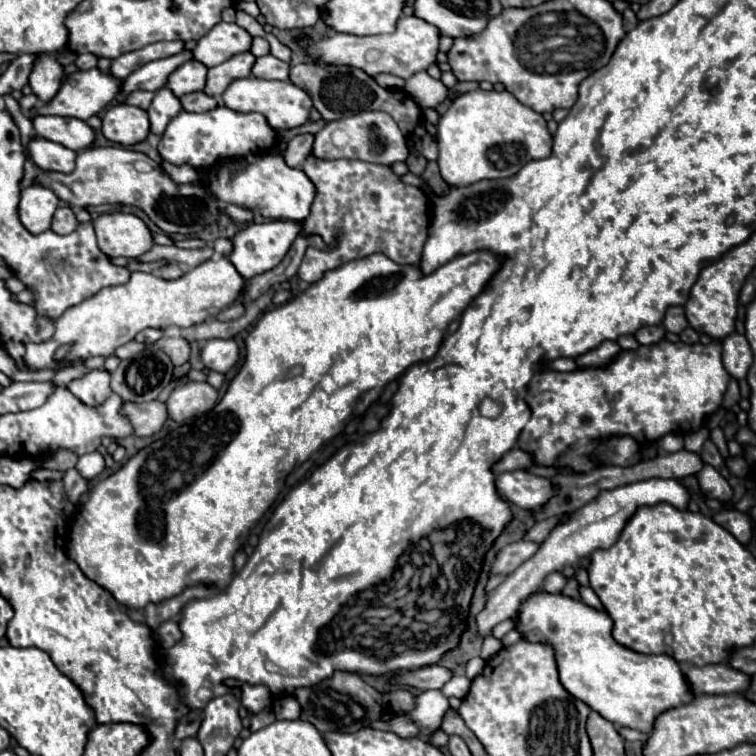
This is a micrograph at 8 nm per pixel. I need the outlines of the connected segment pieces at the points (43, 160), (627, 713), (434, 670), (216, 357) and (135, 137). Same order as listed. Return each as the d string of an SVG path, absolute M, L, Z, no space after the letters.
M42 137L30 139L28 155L44 171L72 171L72 159L76 159L72 149Z
M536 591L536 595L520 607L518 627L524 627L528 641L550 643L554 647L560 683L566 691L618 727L652 733L658 715L694 699L690 683L672 655L642 655L620 645L612 637L614 621L610 615L582 601L568 599L560 593L550 595Z
M430 665L430 667L422 667L416 671L408 671L402 677L398 677L400 683L412 685L420 691L426 689L442 689L444 683L448 683L452 679L452 671L442 667L442 665Z
M210 339L200 351L200 361L210 371L228 373L238 361L238 345L234 339Z
M120 103L110 107L102 117L102 133L108 141L130 147L148 137L150 121L144 109Z

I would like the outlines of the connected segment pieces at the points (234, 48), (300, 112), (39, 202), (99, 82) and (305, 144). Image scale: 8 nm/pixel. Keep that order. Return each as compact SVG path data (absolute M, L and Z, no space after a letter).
M218 23L204 35L196 49L194 49L194 59L204 63L206 67L216 67L224 61L228 61L232 55L246 53L252 47L252 35L238 27L236 23Z
M246 77L246 79L236 79L228 85L228 89L222 93L222 101L228 109L238 111L238 113L252 113L258 111L262 113L272 129L284 131L284 129L294 129L300 127L308 121L310 109L312 109L312 99L310 95L296 87L290 81L264 81L256 77Z
M24 187L20 199L20 221L28 231L42 233L50 229L58 203L60 199L56 199L56 195L52 195L52 191L48 191L46 187Z
M98 67L94 69L88 69L88 71L76 71L72 73L62 89L58 91L58 95L44 107L40 109L32 109L30 117L36 117L36 115L60 115L60 117L74 117L74 119L90 119L92 115L96 115L100 109L104 109L118 93L120 93L120 87L122 87L122 79L114 77L112 73L104 73L100 71Z
M302 133L296 135L288 141L288 147L284 151L284 159L290 167L302 167L306 157L312 155L312 145L314 145L314 135L312 133Z

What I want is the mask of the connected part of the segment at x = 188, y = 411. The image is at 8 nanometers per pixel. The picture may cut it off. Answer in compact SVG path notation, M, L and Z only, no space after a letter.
M188 381L172 389L170 397L166 399L168 417L182 423L186 419L204 415L218 403L218 391L208 383Z

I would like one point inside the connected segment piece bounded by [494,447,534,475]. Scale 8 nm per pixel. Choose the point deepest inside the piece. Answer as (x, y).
(516, 459)

